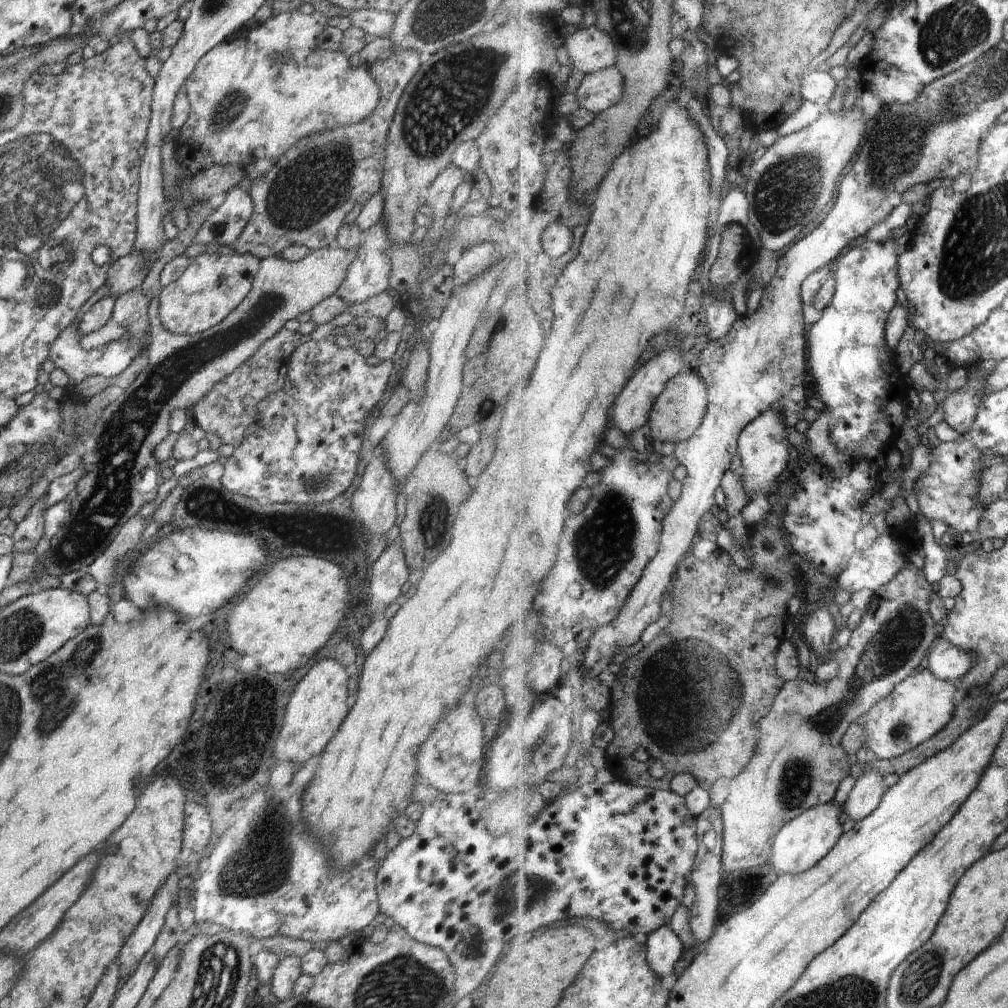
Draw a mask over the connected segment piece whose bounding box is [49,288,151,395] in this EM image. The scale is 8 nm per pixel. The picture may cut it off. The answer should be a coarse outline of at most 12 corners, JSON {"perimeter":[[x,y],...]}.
{"perimeter":[[140,288],[116,298],[112,317],[126,330],[97,349],[80,347],[74,322],[50,345],[72,392],[88,376],[118,376],[150,334]]}

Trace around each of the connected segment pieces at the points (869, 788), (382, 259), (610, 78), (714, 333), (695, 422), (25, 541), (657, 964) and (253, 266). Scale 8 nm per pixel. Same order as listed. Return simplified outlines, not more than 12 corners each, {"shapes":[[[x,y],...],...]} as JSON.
{"shapes":[[[880,772],[857,779],[846,812],[855,822],[880,808],[889,791]],[[383,220],[365,231],[335,294],[348,304],[386,292]],[[618,66],[590,73],[576,95],[602,114],[625,96]],[[731,297],[706,309],[710,342],[728,337],[738,319]],[[696,371],[675,376],[650,422],[656,440],[692,439],[709,414]],[[38,498],[11,535],[15,551],[34,551],[44,534]],[[671,925],[653,931],[649,961],[662,977],[675,974],[687,948]],[[202,253],[160,292],[175,335],[222,322],[250,292],[261,259]]]}

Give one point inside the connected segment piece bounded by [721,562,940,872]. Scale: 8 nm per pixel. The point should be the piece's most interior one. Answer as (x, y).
(801, 760)

